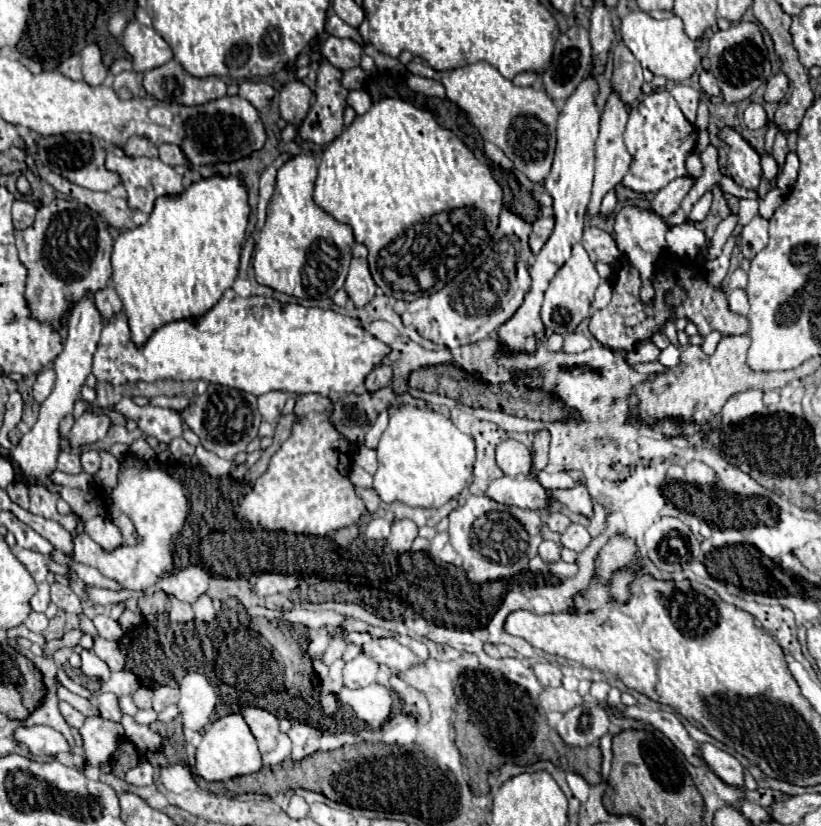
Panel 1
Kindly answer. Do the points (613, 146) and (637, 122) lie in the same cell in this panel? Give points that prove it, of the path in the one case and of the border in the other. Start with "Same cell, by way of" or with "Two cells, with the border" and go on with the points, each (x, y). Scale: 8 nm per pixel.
Two cells, with the border (621, 183), (626, 173), (628, 173), (630, 163), (632, 162), (632, 156), (628, 153), (623, 140), (630, 107)

